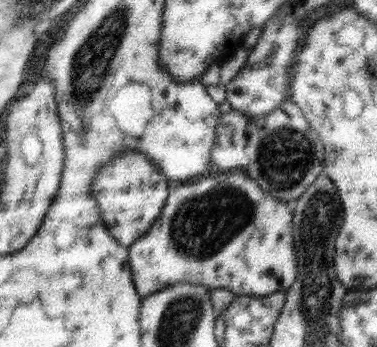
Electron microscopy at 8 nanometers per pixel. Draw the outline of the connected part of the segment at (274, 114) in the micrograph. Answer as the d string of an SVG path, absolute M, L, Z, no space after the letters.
M291 100L283 101L277 108L274 108L269 114L265 116L260 116L259 118L255 116L247 116L236 110L232 110L229 113L223 113L218 118L218 123L216 126L216 141L211 149L210 162L213 167L229 170L233 168L244 168L246 173L261 187L261 190L267 191L269 194L284 200L284 202L289 202L299 198L306 190L315 182L316 178L320 177L322 170L324 168L324 146L319 138L319 135L311 128L309 121L305 118L305 115L301 112L301 109Z

